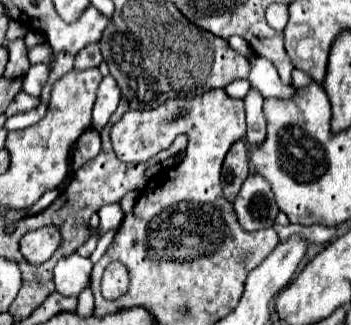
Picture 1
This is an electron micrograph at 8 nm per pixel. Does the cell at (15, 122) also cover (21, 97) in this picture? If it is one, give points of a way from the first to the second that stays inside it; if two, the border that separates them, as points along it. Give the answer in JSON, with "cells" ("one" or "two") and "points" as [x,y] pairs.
{"cells":"two","points":[[8,117],[12,117],[18,115],[19,113],[24,113],[26,111],[32,110],[36,108],[41,103],[41,101]]}

